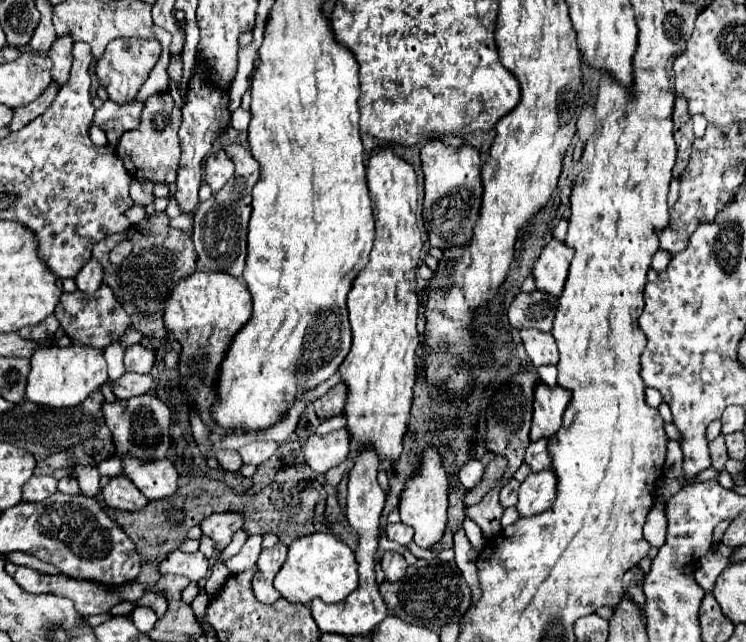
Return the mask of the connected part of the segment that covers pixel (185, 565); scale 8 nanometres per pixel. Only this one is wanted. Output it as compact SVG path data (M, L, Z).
M176 550L160 562L158 572L160 574L182 574L182 576L188 576L192 582L198 582L208 572L208 560L204 558L202 552L186 554L186 552Z

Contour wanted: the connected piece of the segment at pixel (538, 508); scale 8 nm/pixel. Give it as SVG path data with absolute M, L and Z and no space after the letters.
M552 468L544 472L532 472L520 484L516 510L520 518L530 518L548 510L554 500L556 500L556 476Z

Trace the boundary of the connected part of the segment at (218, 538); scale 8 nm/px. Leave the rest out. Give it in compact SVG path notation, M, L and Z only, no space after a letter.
M230 512L212 514L206 520L202 520L202 524L200 524L202 534L214 540L214 548L216 550L224 550L230 544L234 532L240 530L240 528L242 528L240 516L230 514Z

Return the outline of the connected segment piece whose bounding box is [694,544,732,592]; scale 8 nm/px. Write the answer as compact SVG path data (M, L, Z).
M716 544L714 546L714 552L710 550L706 556L702 556L698 560L698 566L696 566L696 572L694 572L694 578L696 582L706 590L710 592L714 588L714 582L718 578L718 574L726 568L726 564L730 562L730 548L726 548L724 544Z

